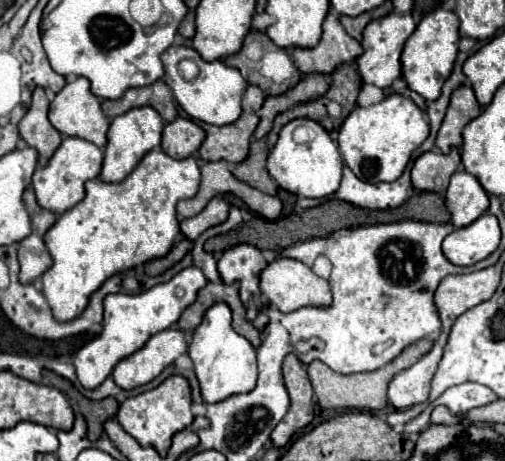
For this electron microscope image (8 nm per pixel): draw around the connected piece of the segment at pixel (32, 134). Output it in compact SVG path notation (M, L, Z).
M36 87L32 93L32 105L28 113L18 123L20 137L38 151L38 165L46 167L58 145L62 143L62 135L48 121L50 101L42 87Z

